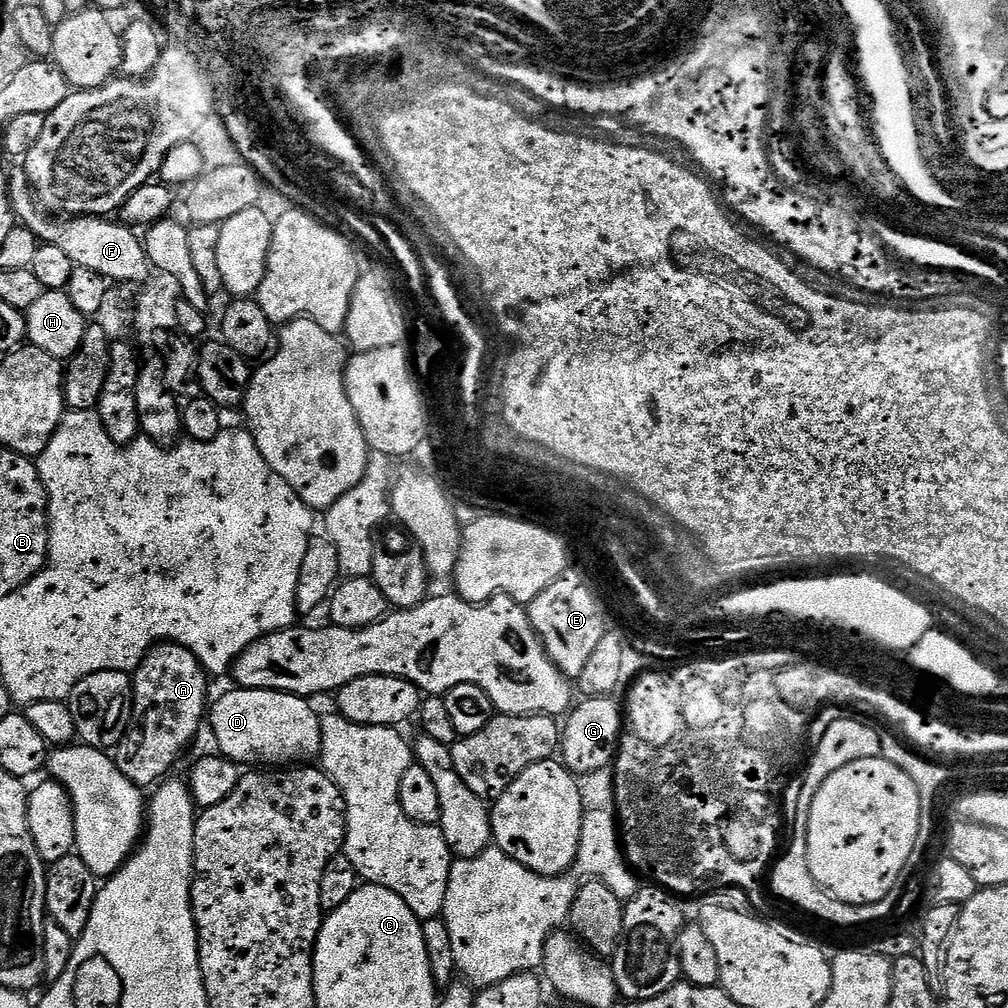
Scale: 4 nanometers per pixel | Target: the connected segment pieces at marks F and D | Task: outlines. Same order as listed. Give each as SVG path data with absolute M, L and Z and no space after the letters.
M23 170L8 172L8 197L12 202L13 217L29 228L40 242L45 245L53 244L61 249L75 266L94 270L108 282L125 280L128 284L140 284L150 273L145 241L140 236L136 237L129 225L98 216L57 218L36 197L36 191Z
M232 686L229 692L215 697L210 708L212 736L216 739L219 755L233 760L237 766L308 766L319 757L322 746L321 717L311 708L309 701L289 692L275 692L265 688Z

